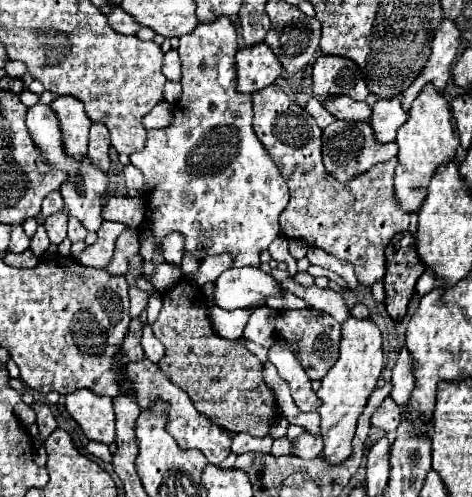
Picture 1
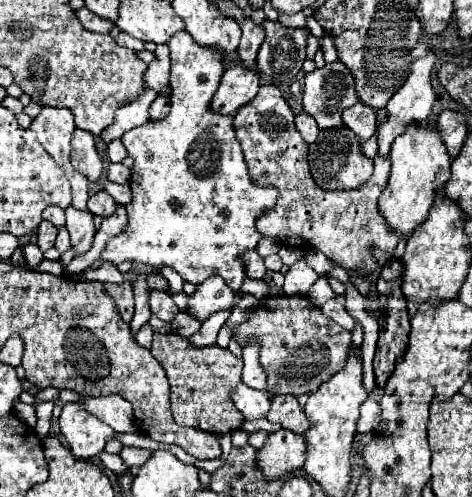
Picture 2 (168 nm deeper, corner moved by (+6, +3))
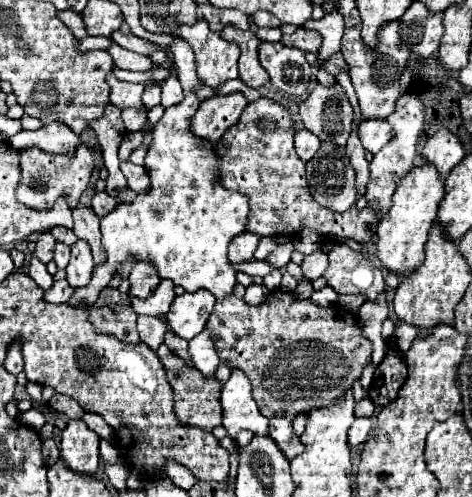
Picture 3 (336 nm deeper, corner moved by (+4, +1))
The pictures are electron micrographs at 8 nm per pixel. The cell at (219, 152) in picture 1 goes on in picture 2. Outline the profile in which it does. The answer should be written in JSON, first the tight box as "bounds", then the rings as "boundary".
{"bounds":[90,32,278,292],"boundary":[[[188,32],[174,34],[168,40],[168,48],[172,60],[170,114],[162,120],[146,122],[122,136],[128,154],[134,158],[130,182],[134,198],[126,206],[128,224],[122,234],[108,240],[104,252],[96,262],[90,264],[90,268],[98,268],[104,262],[118,266],[126,260],[148,264],[154,270],[170,266],[184,278],[184,282],[200,284],[210,276],[222,276],[232,292],[238,292],[246,278],[240,256],[244,250],[254,250],[256,242],[262,238],[262,234],[256,230],[256,218],[276,204],[278,190],[260,188],[250,180],[242,148],[232,130],[232,116],[210,110],[210,100],[224,74],[224,60],[220,54],[212,48],[198,46]]]}

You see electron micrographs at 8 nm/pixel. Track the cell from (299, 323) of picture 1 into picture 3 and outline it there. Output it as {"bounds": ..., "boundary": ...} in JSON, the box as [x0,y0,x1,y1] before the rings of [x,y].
{"bounds":[206,290,372,418],"boundary":[[[274,290],[258,306],[248,306],[234,294],[230,298],[216,300],[216,306],[206,322],[212,332],[220,360],[228,360],[230,366],[238,366],[252,382],[254,400],[264,416],[286,414],[294,418],[298,412],[308,412],[312,406],[330,406],[334,398],[342,396],[342,390],[352,388],[352,382],[360,378],[362,368],[370,362],[372,344],[362,334],[356,316],[341,308],[323,308],[312,300],[296,300],[292,293]]]}

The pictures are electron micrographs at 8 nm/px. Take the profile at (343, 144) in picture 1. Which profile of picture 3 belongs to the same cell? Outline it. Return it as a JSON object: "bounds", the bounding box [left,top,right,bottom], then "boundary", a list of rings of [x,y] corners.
{"bounds":[306,156,356,212],"boundary":[[[314,156],[306,162],[308,190],[316,202],[334,212],[344,212],[354,206],[356,192],[356,172],[350,166],[350,158],[336,156]]]}

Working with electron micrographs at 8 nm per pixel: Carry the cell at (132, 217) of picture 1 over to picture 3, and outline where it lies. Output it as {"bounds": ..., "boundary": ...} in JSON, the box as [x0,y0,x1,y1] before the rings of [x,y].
{"bounds":[92,192,116,218],"boundary":[[[98,192],[94,198],[92,198],[92,210],[102,218],[106,214],[110,214],[112,210],[116,208],[116,202],[114,198],[110,198],[106,192]]]}

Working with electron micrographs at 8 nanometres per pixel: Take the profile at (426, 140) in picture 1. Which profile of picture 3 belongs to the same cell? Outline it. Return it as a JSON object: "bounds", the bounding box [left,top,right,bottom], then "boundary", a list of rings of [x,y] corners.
{"bounds":[376,162,444,274],"boundary":[[[422,162],[420,166],[412,166],[410,172],[398,180],[396,192],[392,196],[392,206],[384,214],[384,218],[378,224],[376,230],[376,248],[380,262],[396,272],[406,274],[416,270],[416,266],[422,264],[424,258],[424,244],[428,240],[428,230],[438,214],[438,204],[444,196],[444,180],[440,178],[440,172],[430,162]]]}

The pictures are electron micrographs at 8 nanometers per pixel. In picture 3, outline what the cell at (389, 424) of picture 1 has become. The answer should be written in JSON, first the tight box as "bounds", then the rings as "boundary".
{"bounds":[348,416,374,446],"boundary":[[[364,416],[364,418],[356,418],[356,422],[352,424],[352,428],[348,430],[348,444],[350,446],[356,446],[356,444],[362,444],[370,430],[372,430],[372,422],[374,422],[374,416]]]}

